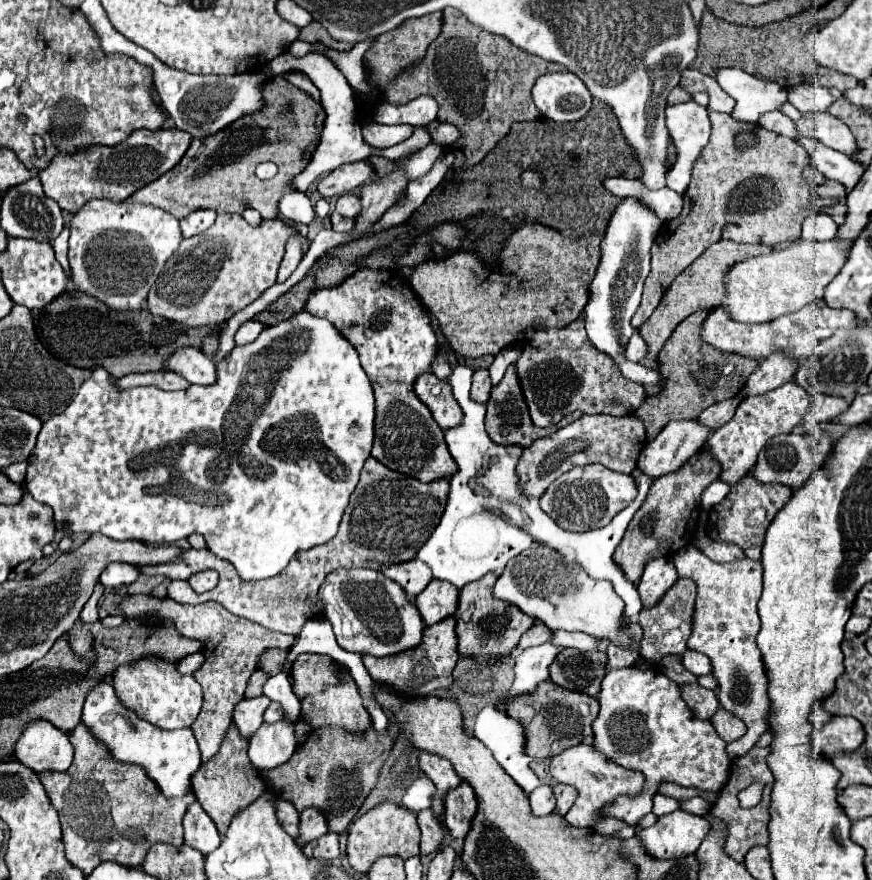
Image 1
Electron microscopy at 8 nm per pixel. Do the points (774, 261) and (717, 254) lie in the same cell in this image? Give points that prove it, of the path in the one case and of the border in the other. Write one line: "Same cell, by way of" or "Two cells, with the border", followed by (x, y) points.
Two cells, with the border (720, 307), (724, 293), (726, 293), (724, 281), (729, 268), (733, 264), (737, 264), (737, 262), (762, 256), (778, 249)

